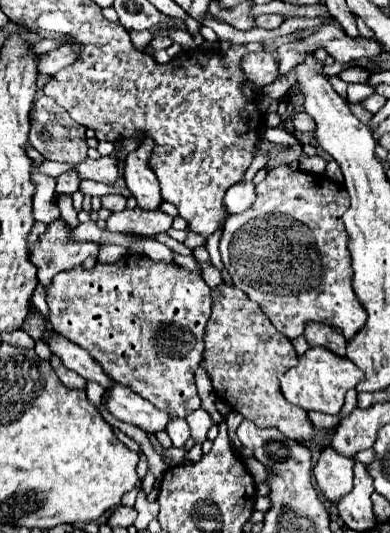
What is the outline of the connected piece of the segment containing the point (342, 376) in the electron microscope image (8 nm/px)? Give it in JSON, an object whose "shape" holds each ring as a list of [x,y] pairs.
{"shape":[[[312,347],[300,357],[300,363],[296,367],[288,369],[280,377],[280,389],[290,403],[306,411],[336,415],[344,405],[346,391],[354,389],[362,379],[364,379],[364,373],[348,357],[336,357],[336,353],[324,347]]]}

